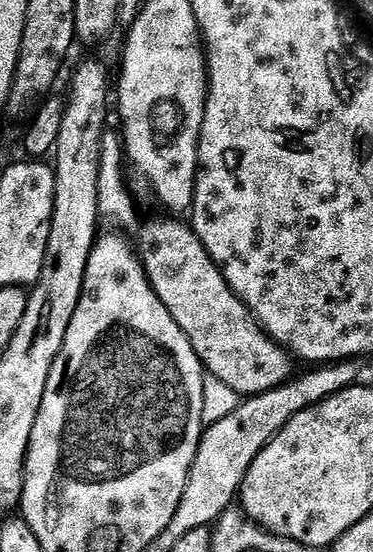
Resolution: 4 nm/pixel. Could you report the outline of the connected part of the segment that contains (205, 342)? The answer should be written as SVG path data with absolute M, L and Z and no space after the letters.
M177 216L165 217L169 218L153 218L150 222L140 223L141 235L138 236L137 242L135 238L135 249L141 265L145 268L151 288L159 296L159 300L163 300L163 308L171 312L175 324L179 324L191 348L195 348L202 366L216 381L227 384L227 388L235 388L235 392L242 396L262 394L290 381L294 371L292 372L293 366L289 363L290 355L285 347L277 345L265 333L261 323L253 317L253 313L245 305L245 301L229 287L229 281L221 273L221 267L213 263L213 257L207 252L207 248L203 248L192 225L188 221L180 222L177 219L180 217Z

